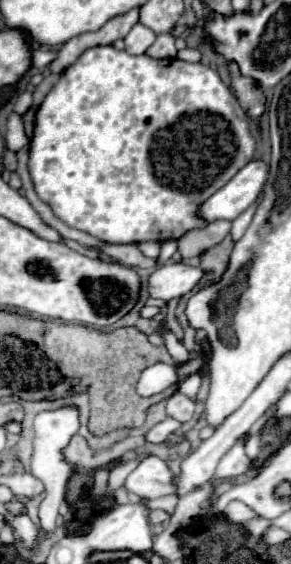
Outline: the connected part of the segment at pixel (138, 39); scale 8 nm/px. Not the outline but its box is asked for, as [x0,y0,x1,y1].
[124,23,156,55]

